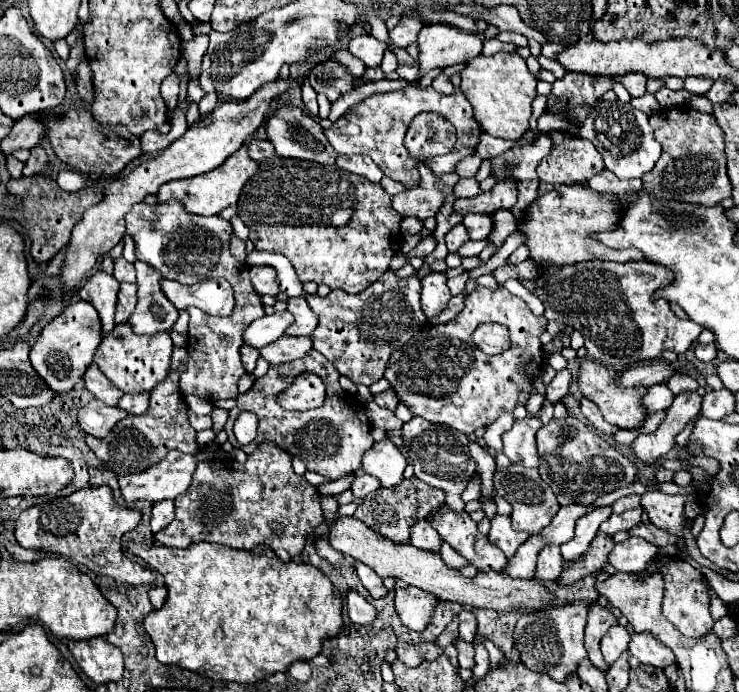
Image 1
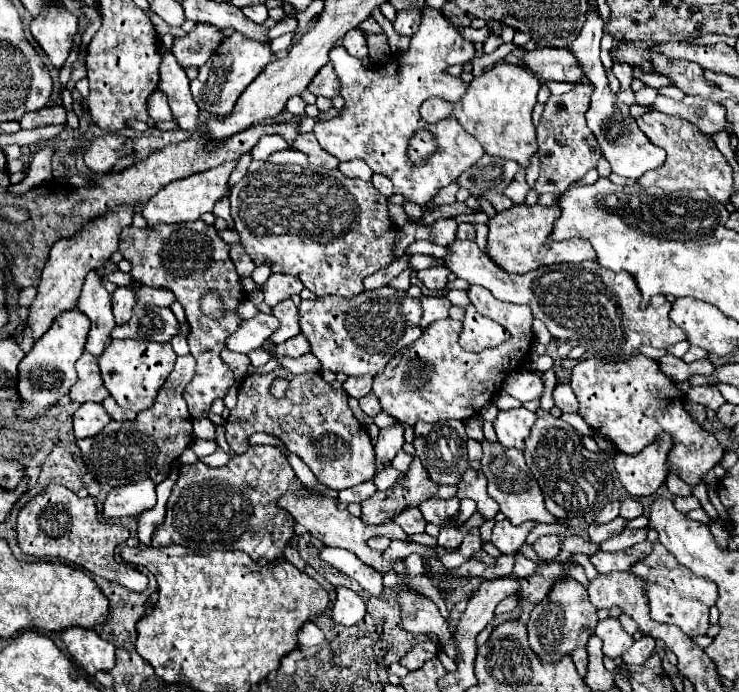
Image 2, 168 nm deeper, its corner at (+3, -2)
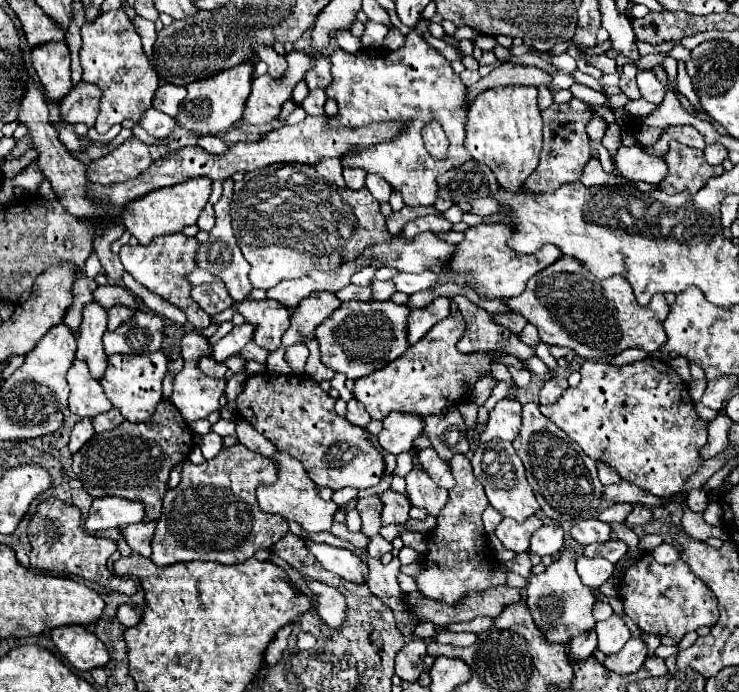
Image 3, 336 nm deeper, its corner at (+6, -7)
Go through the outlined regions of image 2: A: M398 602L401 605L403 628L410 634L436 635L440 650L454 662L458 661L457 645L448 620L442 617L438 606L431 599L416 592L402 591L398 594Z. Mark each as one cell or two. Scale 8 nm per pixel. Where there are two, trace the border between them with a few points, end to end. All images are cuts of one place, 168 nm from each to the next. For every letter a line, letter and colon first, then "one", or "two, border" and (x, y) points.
A: one

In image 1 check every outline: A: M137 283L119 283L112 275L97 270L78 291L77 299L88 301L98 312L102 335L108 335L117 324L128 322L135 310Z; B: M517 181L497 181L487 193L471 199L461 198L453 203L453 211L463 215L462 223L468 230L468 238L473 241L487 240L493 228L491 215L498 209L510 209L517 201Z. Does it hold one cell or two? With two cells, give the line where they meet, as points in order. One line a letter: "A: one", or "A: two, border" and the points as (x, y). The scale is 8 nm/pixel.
A: two, border (120, 283), (114, 308), (114, 322), (116, 324)
B: two, border (463, 216), (468, 213), (482, 213), (490, 216)

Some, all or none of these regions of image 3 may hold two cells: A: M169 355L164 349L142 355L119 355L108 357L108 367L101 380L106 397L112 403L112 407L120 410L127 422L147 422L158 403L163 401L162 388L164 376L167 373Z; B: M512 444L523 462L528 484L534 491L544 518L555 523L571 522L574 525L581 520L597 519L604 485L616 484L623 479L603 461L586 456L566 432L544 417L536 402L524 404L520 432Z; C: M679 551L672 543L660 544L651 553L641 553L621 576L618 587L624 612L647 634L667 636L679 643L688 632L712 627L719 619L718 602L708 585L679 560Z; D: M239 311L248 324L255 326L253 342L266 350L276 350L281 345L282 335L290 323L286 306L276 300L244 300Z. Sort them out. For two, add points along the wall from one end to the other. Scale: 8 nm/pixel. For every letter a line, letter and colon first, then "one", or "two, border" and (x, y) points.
A: one
B: two, border (596, 461), (597, 477), (603, 486)
C: two, border (651, 553), (658, 562), (664, 564), (678, 560)
D: one

